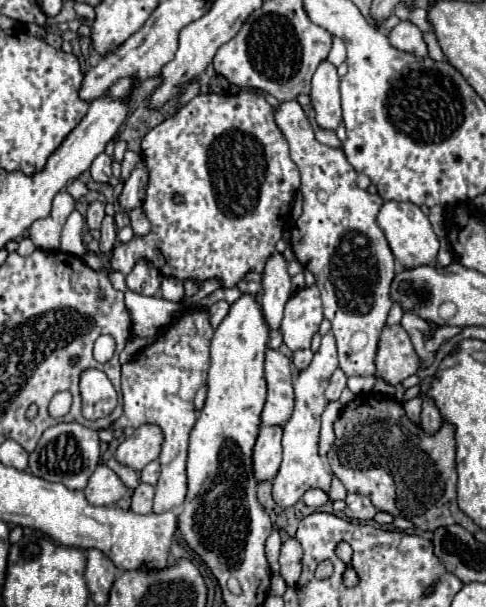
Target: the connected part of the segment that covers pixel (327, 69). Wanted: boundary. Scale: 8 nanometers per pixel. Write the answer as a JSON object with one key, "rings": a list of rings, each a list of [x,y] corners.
{"rings":[[[323,61],[311,81],[311,103],[315,107],[315,119],[323,129],[337,129],[341,123],[341,103],[339,103],[339,77],[337,67]]]}

